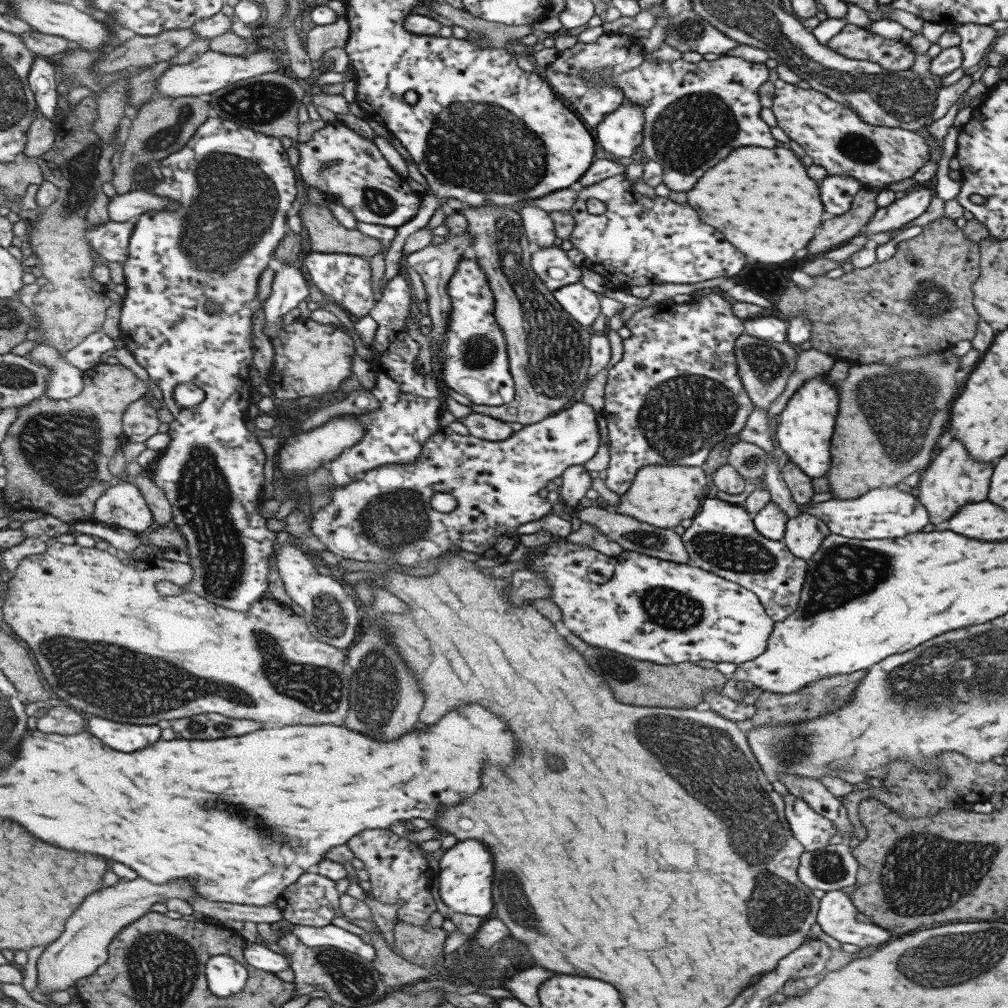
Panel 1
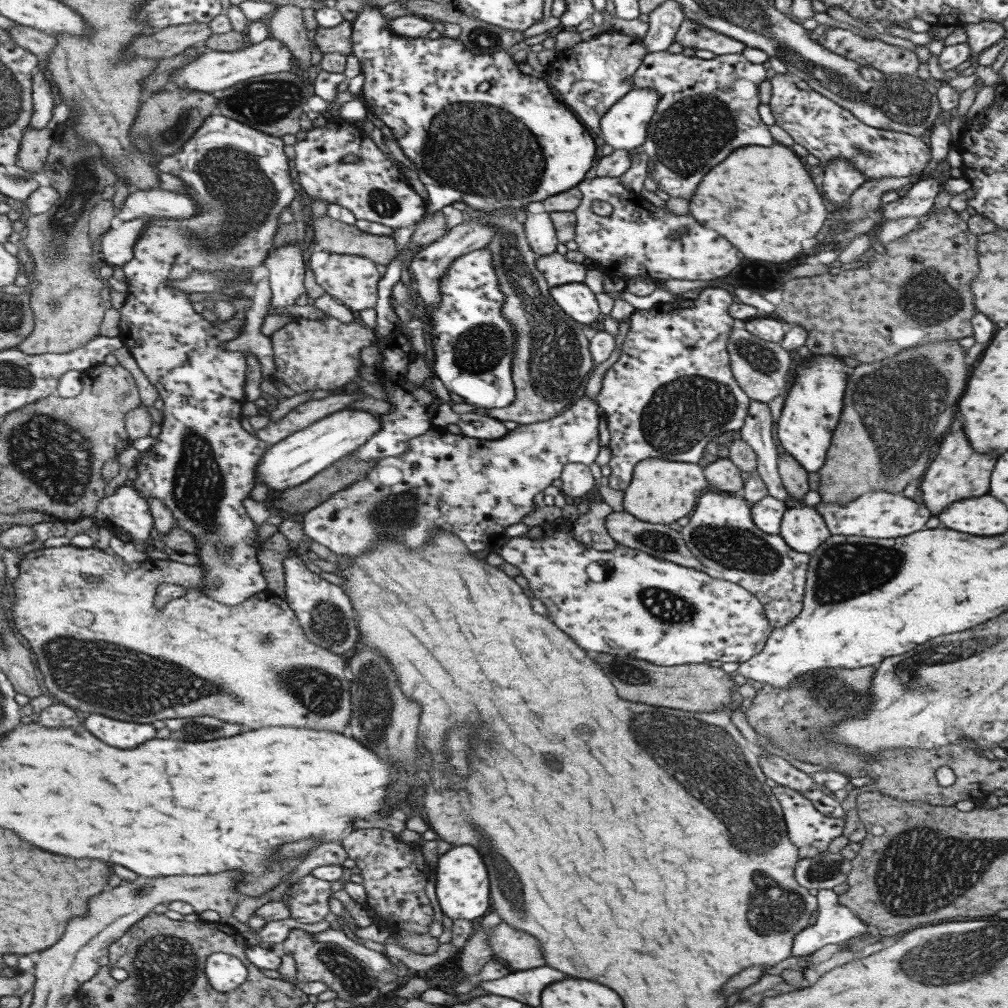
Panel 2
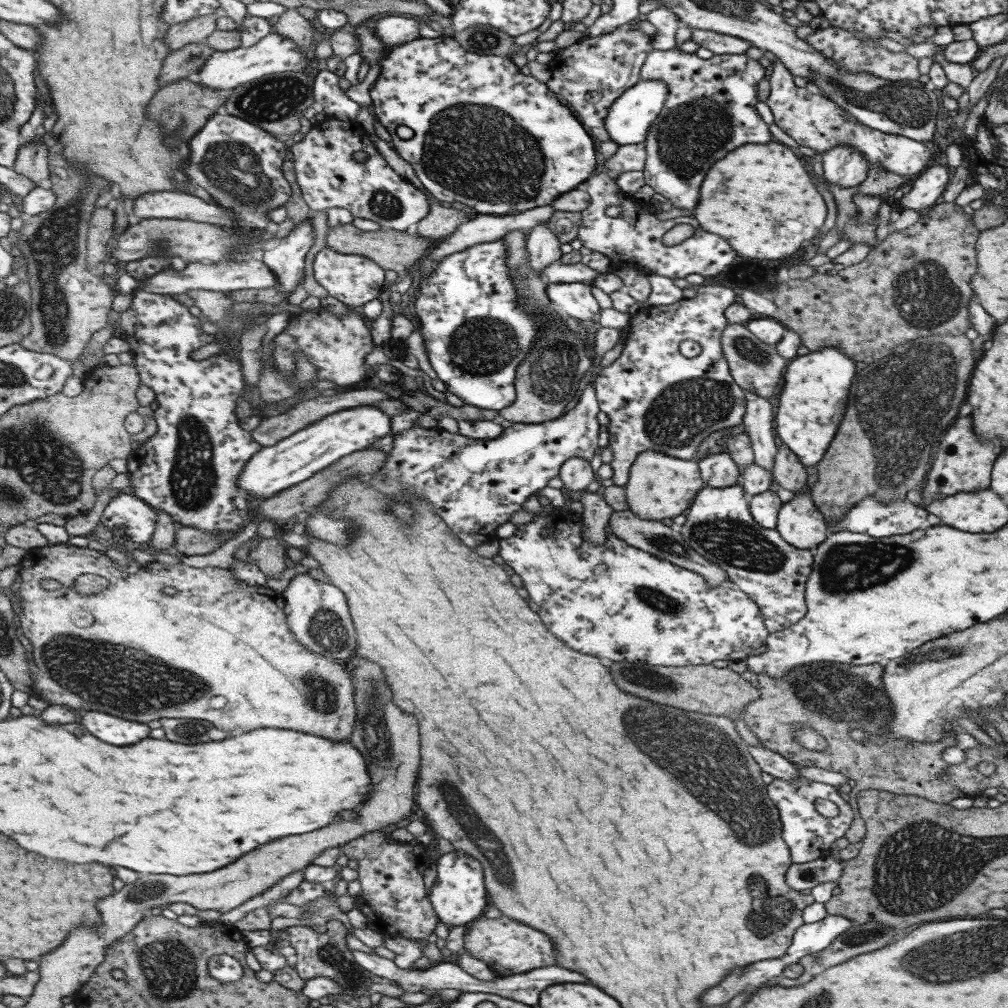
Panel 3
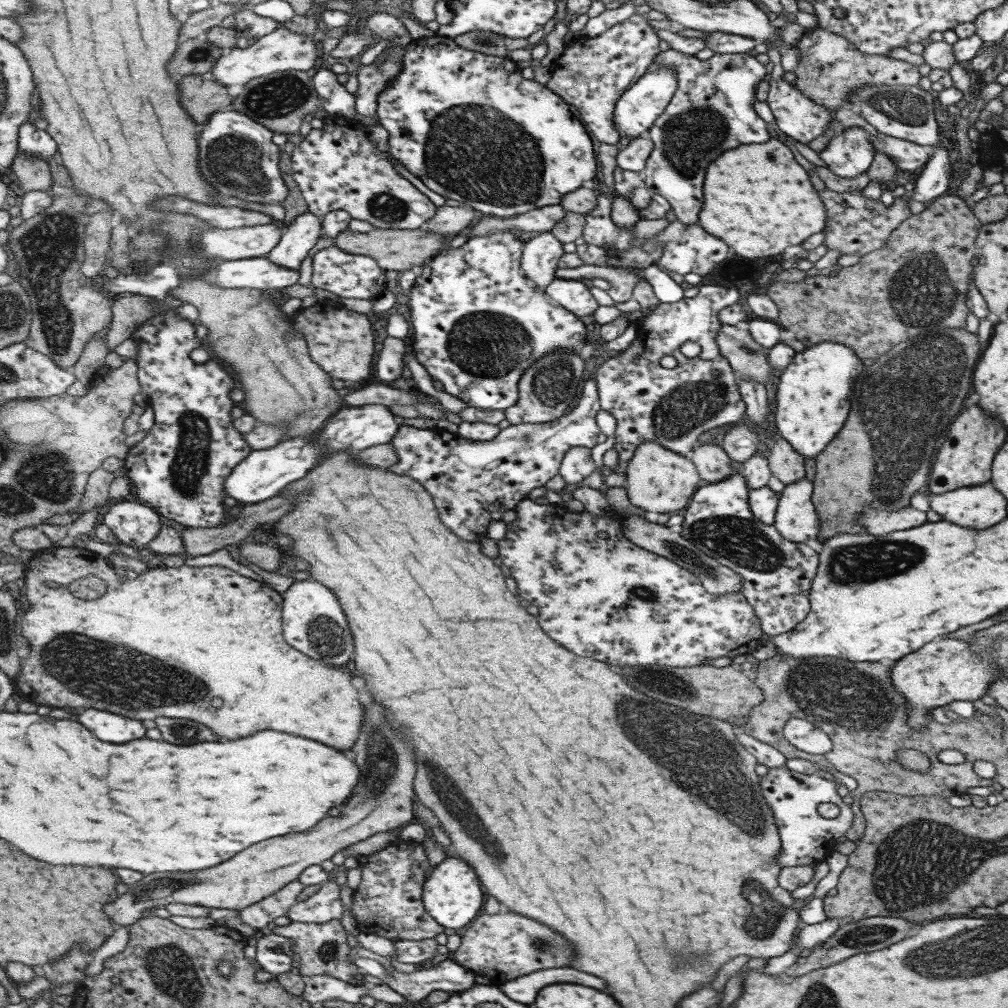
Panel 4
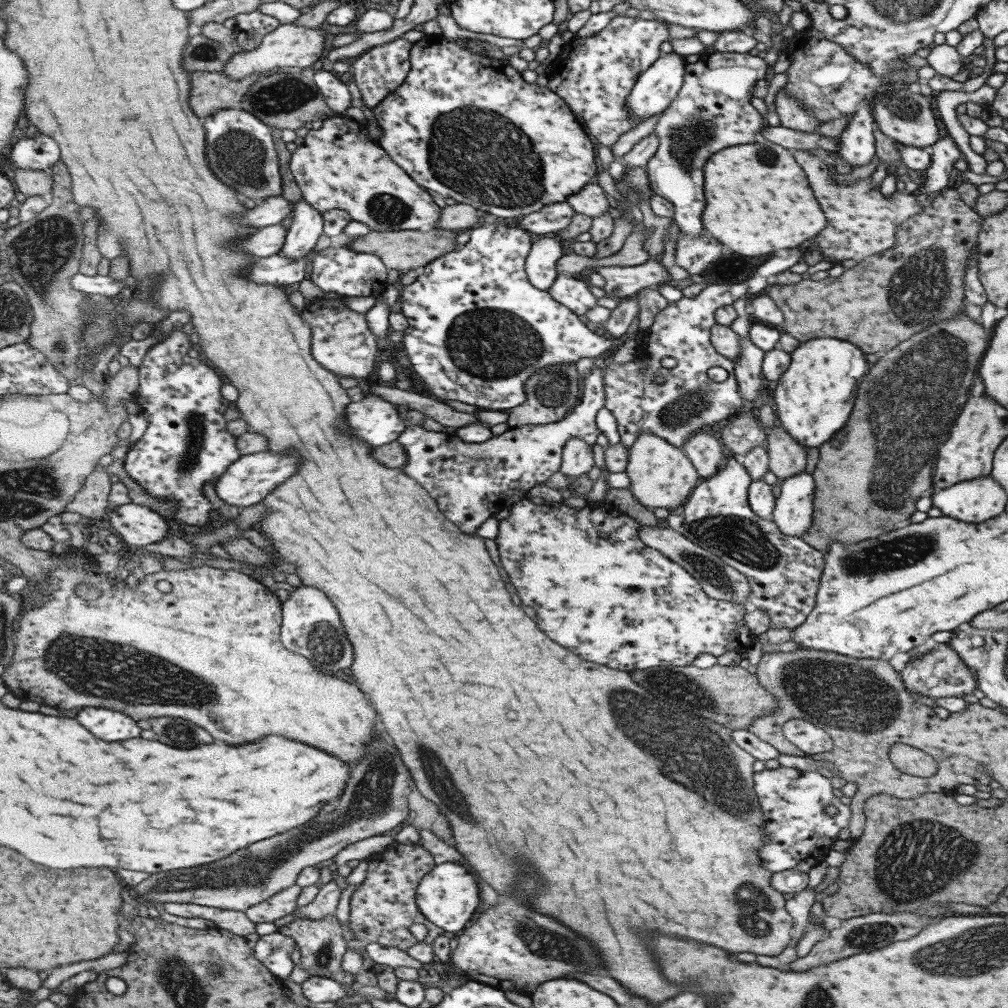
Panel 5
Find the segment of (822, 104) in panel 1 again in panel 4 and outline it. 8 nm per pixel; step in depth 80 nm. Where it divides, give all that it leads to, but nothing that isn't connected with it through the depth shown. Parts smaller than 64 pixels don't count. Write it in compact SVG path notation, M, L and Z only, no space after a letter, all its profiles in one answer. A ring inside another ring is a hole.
M767 41L766 46L766 56L774 65L771 71L771 78L768 80L768 95L764 100L765 104L770 108L775 124L783 134L807 145L810 140L817 138L819 134L823 134L833 113L810 98L803 96L791 83L783 81L781 76L784 70L780 65L779 53L771 41ZM879 133L879 137L870 135L870 143L873 154L885 154L899 171L920 170L930 158L923 146L909 142L907 139L893 138Z

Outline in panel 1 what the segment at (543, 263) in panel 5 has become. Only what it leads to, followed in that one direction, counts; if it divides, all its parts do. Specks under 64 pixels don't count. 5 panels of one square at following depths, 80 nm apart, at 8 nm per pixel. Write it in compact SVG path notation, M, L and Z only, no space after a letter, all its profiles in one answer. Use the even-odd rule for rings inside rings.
M524 206L518 213L524 228L525 236L534 248L545 248L553 245L555 240L554 224L545 211L534 206Z

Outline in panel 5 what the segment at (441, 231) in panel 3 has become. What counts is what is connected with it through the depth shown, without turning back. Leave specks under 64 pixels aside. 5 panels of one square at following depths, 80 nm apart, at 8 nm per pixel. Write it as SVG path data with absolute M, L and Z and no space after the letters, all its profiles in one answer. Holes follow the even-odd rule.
M456 203L445 205L440 209L435 228L462 232L465 229L469 230L471 227L477 226L485 219L485 216L476 208Z

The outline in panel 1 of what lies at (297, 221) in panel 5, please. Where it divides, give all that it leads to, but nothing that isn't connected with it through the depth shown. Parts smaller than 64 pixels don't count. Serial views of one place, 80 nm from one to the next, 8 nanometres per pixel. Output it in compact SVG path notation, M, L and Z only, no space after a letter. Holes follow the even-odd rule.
M281 263L279 268L274 270L269 296L262 303L264 312L262 331L269 342L283 326L280 323L281 316L293 310L301 300L308 298L307 286L300 267L301 265L295 263Z

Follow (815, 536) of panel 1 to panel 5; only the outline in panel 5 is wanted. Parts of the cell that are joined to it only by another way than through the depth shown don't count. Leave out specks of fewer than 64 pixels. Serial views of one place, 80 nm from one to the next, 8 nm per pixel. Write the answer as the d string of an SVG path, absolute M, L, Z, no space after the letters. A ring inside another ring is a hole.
M799 471L784 478L780 487L781 492L772 510L772 521L783 534L800 538L811 524L813 474Z

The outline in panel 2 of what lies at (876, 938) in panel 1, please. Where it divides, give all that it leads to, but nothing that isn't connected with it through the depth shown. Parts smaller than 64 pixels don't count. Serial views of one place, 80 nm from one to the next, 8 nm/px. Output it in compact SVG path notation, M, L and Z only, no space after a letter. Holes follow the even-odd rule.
M814 890L819 913L815 922L802 928L792 940L790 956L807 956L825 944L839 944L844 940L866 935L868 926L846 906L837 905L833 890Z

